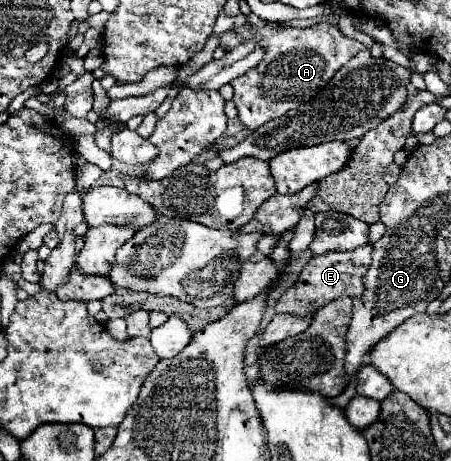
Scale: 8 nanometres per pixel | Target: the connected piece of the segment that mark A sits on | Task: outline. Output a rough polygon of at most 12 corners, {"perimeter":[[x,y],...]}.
{"perimeter":[[327,22],[227,32],[265,60],[231,82],[257,130],[311,100],[365,46]]}

